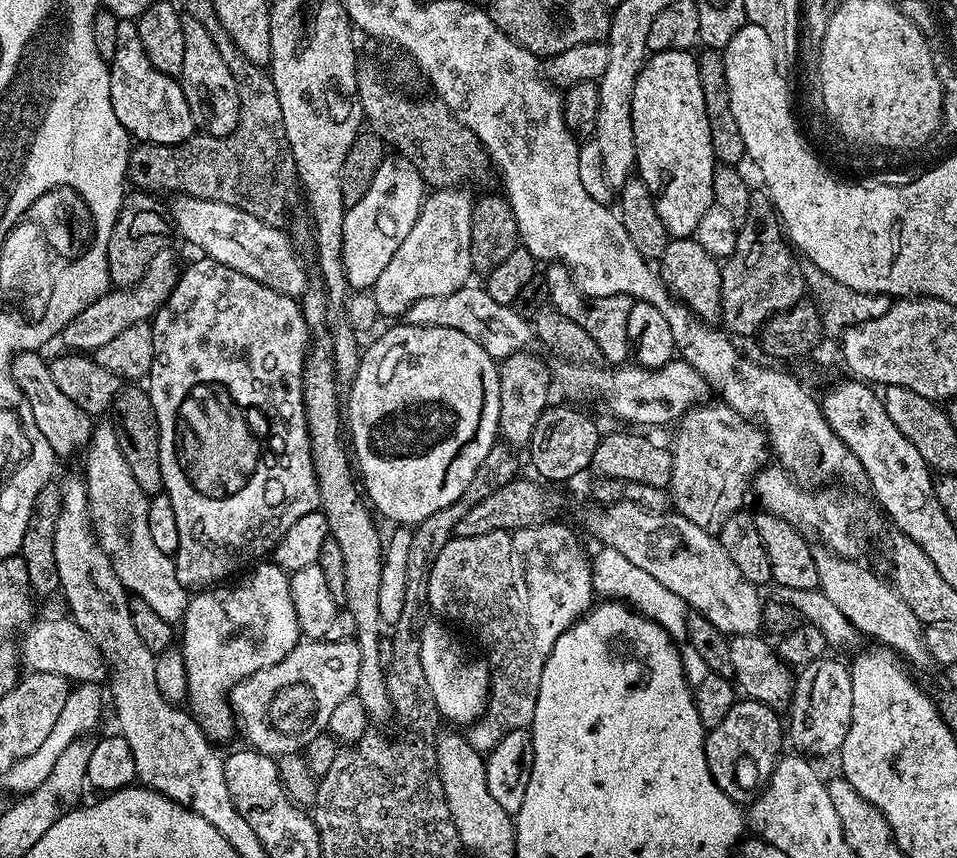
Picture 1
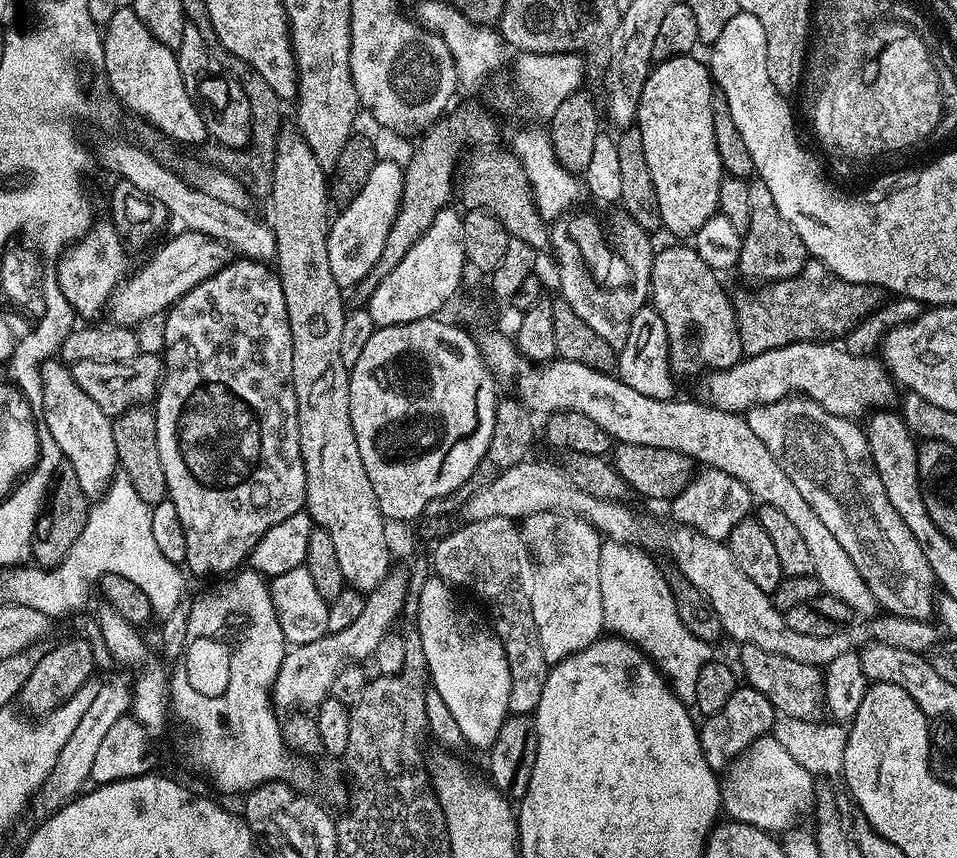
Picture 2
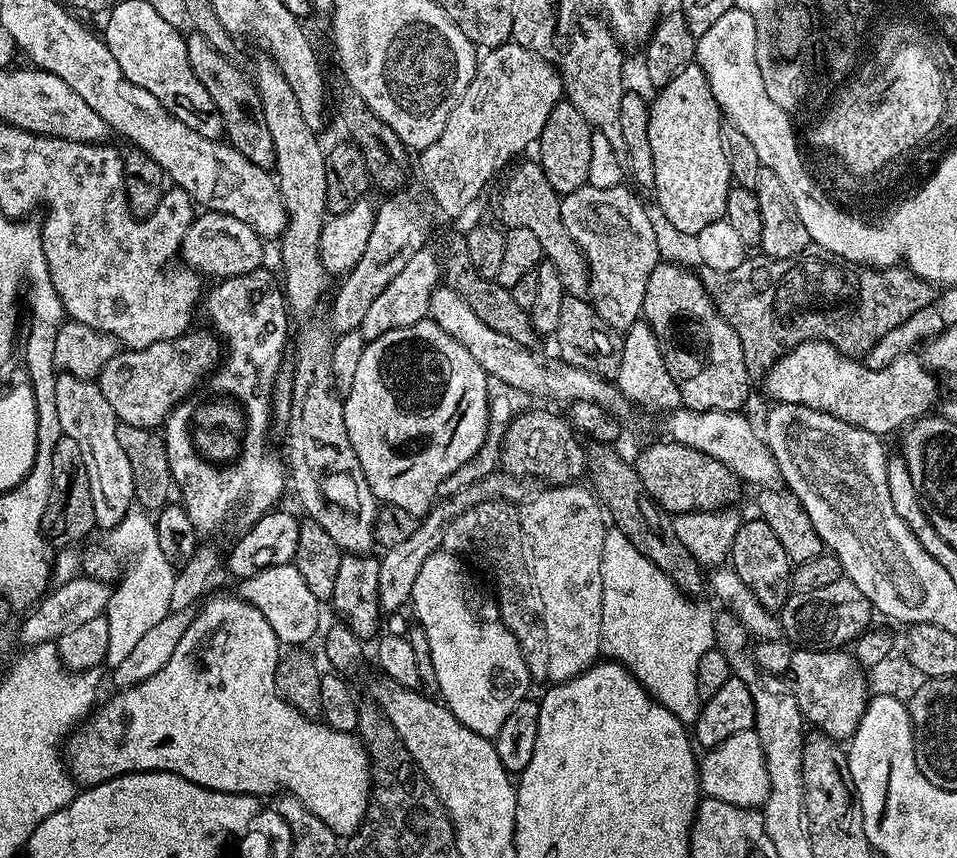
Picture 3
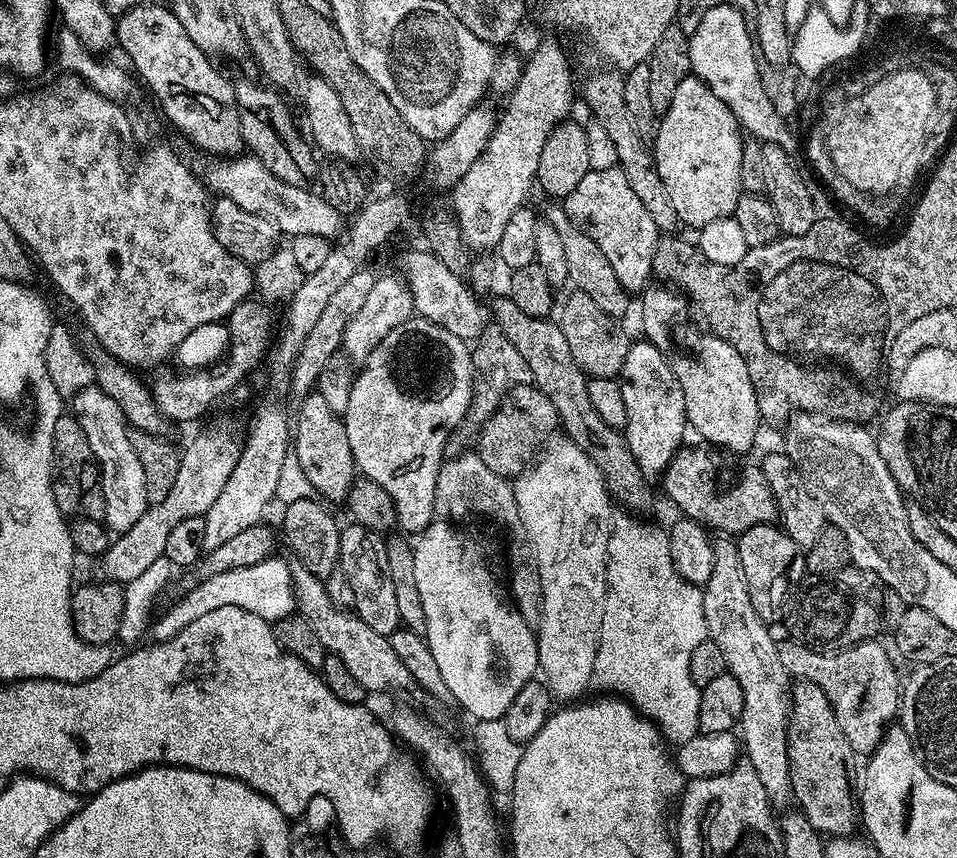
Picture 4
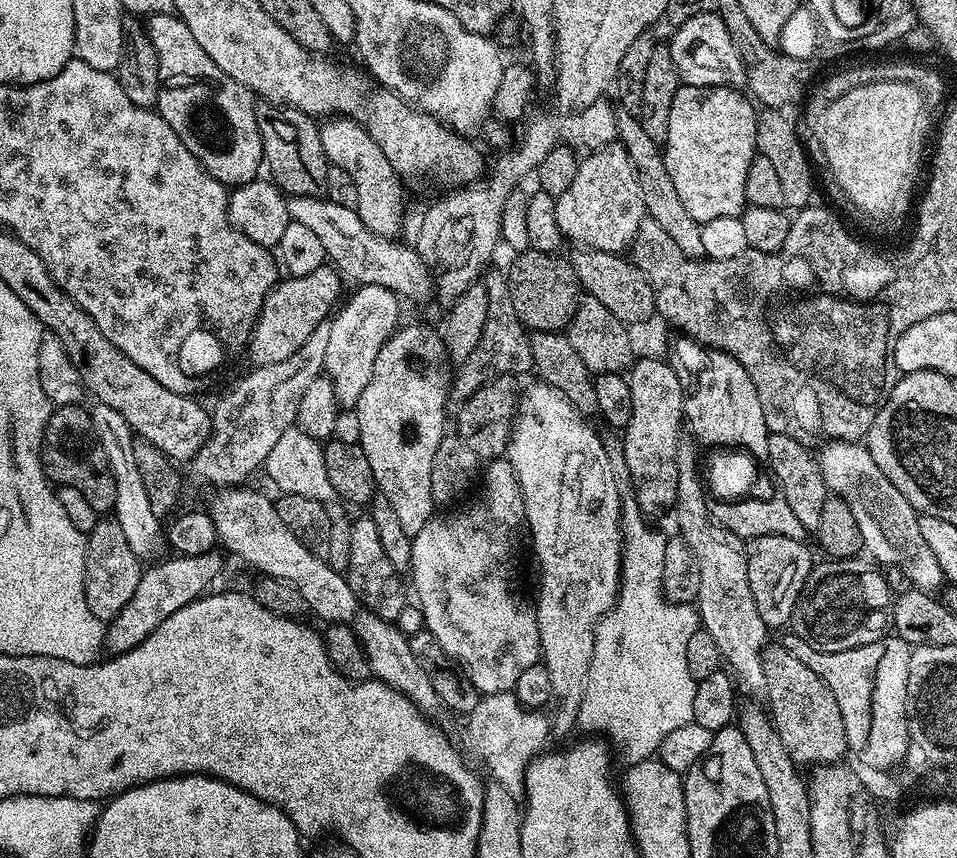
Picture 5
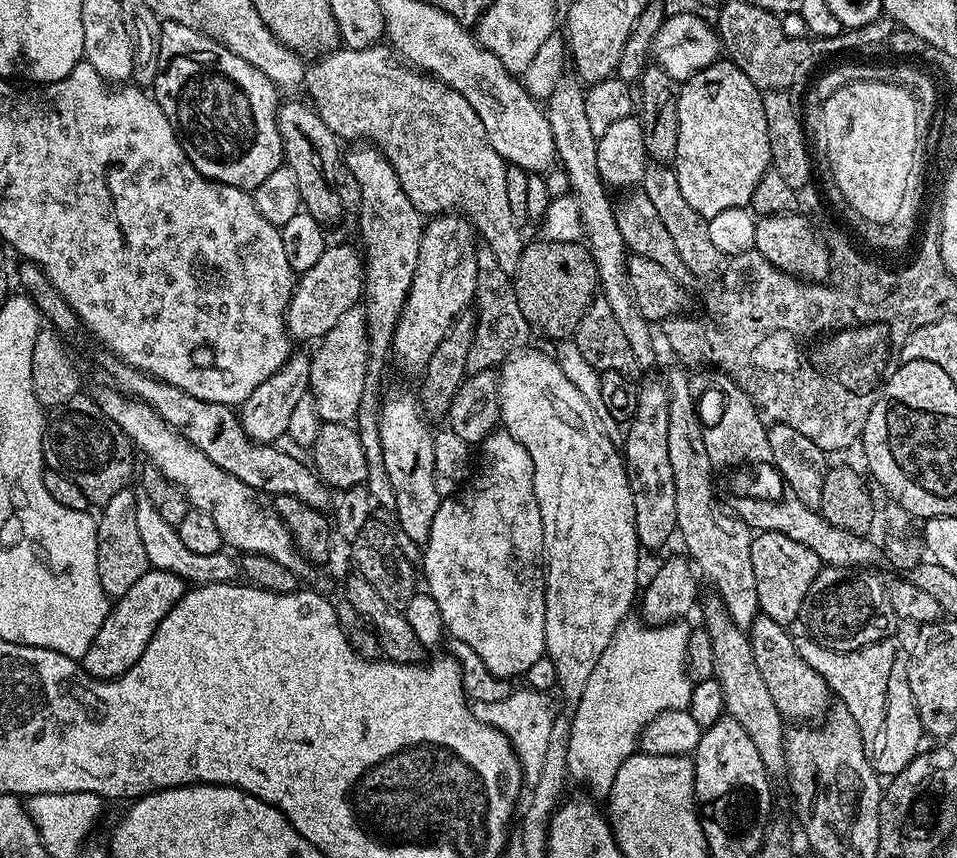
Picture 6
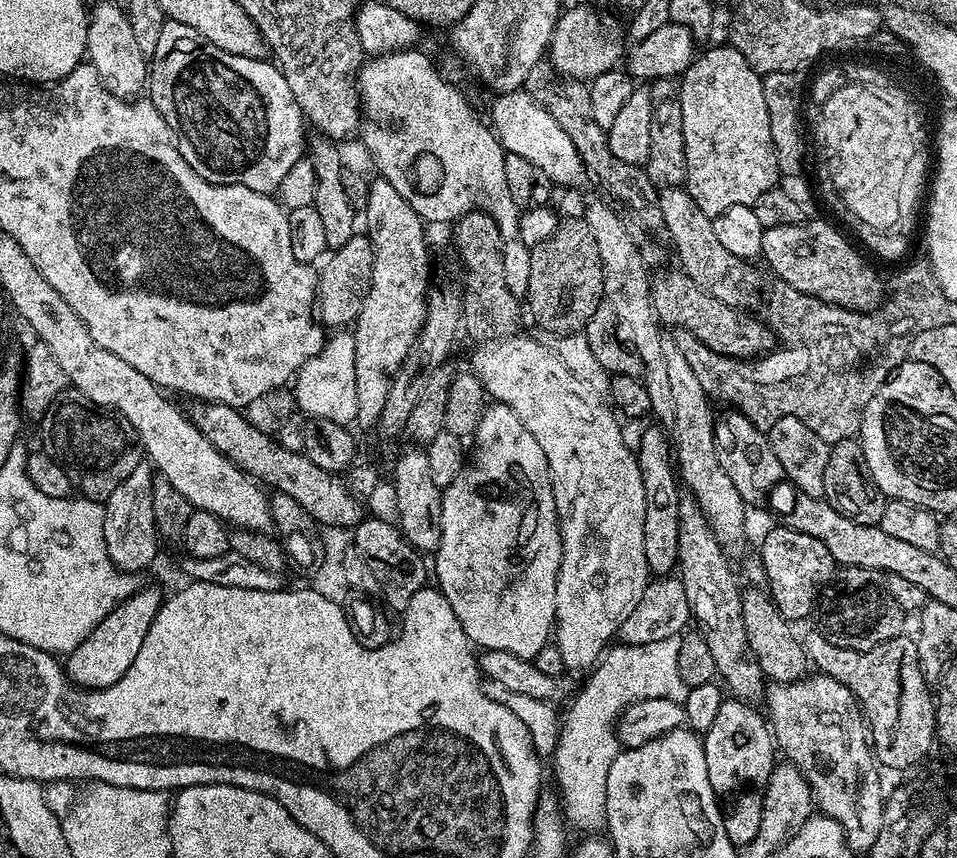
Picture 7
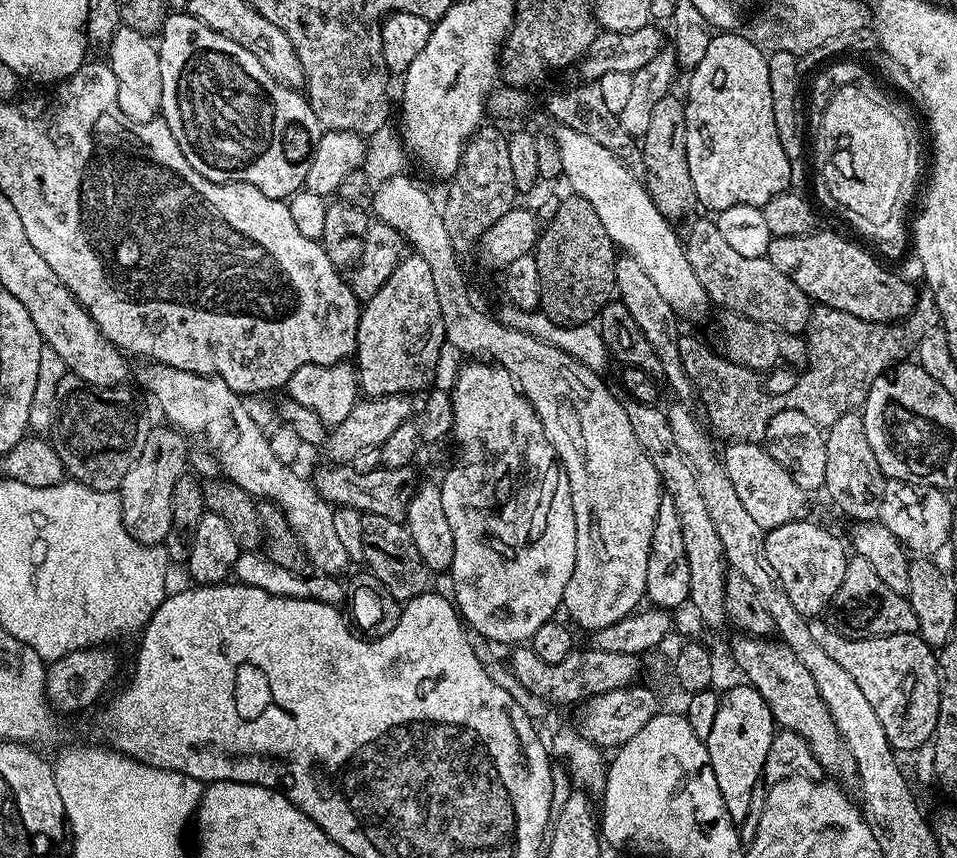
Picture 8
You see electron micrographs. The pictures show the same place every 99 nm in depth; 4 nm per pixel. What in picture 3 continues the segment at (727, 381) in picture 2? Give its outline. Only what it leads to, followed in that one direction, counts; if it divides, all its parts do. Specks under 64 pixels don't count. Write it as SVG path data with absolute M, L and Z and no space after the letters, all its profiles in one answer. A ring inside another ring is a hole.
M805 340L780 356L765 372L763 382L772 400L777 403L804 405L807 408L828 413L848 425L858 426L868 433L879 436L897 429L927 415L938 396L935 375L925 366L917 353L904 353L886 367L870 368L863 361L840 352L833 344L824 340Z

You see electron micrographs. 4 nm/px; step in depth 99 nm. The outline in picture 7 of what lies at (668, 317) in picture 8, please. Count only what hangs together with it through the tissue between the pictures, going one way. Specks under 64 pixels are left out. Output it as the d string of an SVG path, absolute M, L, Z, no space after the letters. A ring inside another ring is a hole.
M675 339L662 342L662 354L666 358L666 374L670 377L670 391L674 397L674 426L670 429L674 441L674 464L678 469L683 487L698 502L720 543L724 546L740 544L744 540L744 499L734 490L730 474L722 470L714 446L716 420L712 416L713 401L708 399L706 390L698 383L694 370L690 370L682 350L678 350Z

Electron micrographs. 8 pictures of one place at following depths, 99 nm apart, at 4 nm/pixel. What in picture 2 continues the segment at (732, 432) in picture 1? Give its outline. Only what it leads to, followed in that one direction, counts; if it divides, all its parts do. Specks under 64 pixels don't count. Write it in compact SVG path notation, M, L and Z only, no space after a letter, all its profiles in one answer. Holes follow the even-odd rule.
M701 467L677 496L671 497L671 519L675 523L692 528L706 538L727 541L730 530L750 515L754 508L754 497L738 478L717 468Z

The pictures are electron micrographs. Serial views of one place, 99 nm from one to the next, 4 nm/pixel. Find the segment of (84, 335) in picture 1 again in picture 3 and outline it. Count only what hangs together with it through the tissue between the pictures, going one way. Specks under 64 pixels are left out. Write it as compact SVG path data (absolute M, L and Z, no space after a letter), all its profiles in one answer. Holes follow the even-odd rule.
M201 211L193 219L188 233L183 236L180 244L180 256L183 263L194 268L207 277L224 279L236 277L238 274L248 274L263 265L265 241L256 231L250 230L246 222L238 222L233 216L223 216L221 212Z

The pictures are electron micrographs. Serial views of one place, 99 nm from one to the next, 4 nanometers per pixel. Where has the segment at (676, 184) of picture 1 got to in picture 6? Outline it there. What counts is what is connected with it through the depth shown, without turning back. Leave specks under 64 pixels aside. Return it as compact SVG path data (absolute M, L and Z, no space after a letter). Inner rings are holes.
M721 58L716 63L698 70L679 85L676 93L678 106L678 146L674 171L682 198L694 206L702 217L722 214L722 210L742 208L751 205L752 195L765 172L769 171L772 154L770 134L766 128L766 110L761 89L746 78L743 70L731 59Z

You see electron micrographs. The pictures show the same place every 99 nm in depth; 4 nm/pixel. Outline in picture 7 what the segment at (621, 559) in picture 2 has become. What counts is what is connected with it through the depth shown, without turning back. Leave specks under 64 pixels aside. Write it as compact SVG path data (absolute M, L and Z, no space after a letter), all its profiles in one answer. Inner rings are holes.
M671 636L662 642L650 642L646 646L630 646L617 643L605 651L602 659L591 669L588 681L580 688L580 693L572 700L568 713L563 713L560 737L550 763L556 767L556 784L559 800L563 807L565 821L574 829L581 828L584 834L600 834L606 828L606 778L610 778L610 766L621 752L620 740L616 736L616 721L631 704L650 698L664 698L683 704L688 696L687 686L678 678L677 637Z

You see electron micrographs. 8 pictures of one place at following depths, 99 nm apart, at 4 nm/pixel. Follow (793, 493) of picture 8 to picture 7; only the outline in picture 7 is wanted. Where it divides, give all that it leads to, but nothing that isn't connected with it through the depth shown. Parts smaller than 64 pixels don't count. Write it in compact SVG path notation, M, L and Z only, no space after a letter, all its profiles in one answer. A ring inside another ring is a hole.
M725 411L724 417L716 420L714 446L718 454L718 462L726 474L730 474L730 482L734 482L734 490L744 499L745 505L752 506L764 500L784 480L782 462L774 455L767 435L755 428L741 412Z

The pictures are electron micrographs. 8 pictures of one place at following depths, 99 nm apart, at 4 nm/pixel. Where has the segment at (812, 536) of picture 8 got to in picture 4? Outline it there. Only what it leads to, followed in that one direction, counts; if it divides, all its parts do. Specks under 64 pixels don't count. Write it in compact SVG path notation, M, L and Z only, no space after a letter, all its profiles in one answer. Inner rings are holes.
M775 523L751 527L735 537L735 541L738 562L742 562L742 574L746 574L746 590L750 590L750 602L754 602L758 618L766 622L783 621L790 600L788 587L792 584L792 571L801 567L802 549Z

